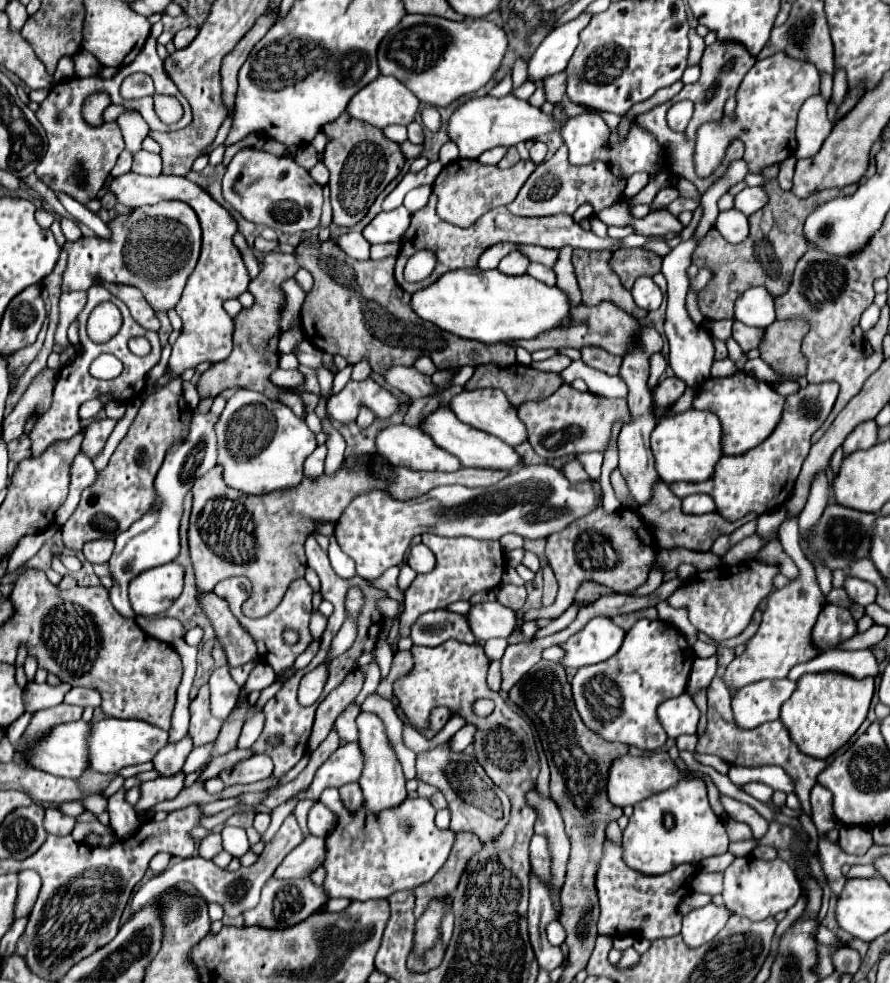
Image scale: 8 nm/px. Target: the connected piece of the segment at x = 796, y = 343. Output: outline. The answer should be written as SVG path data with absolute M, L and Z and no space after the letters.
M793 317L789 321L777 319L763 331L763 339L759 343L761 359L789 377L805 373L801 339L807 331L809 331L809 323L805 323L801 317Z

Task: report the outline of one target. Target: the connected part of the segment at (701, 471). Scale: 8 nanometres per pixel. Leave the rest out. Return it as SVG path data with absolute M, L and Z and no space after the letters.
M687 409L683 413L667 413L657 419L651 433L651 451L655 457L655 469L667 483L691 481L699 483L711 477L715 461L721 453L721 423L711 411Z

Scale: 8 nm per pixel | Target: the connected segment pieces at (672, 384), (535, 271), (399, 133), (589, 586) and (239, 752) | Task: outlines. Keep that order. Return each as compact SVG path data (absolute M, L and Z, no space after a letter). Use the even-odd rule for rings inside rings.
M671 377L659 383L651 393L653 393L653 401L665 409L665 407L671 407L683 395L683 391L685 391L685 385L677 377Z
M531 263L529 265L529 271L527 271L531 277L535 277L537 281L541 281L541 283L545 283L545 285L555 285L557 283L557 279L555 279L555 273L553 273L553 269L549 269L549 267L545 267L545 265L539 265L539 263Z
M391 125L391 127L387 127L387 129L383 129L383 135L387 137L387 139L391 139L391 141L395 141L395 143L403 143L403 141L407 141L407 127L399 127L399 125Z
M583 581L583 585L579 585L577 589L577 595L575 595L575 603L579 603L581 607L587 607L587 605L593 605L595 603L595 587L603 587L595 581Z
M250 748L234 749L225 755L214 758L205 771L199 776L197 782L214 777L221 771L233 766L235 763L253 756Z

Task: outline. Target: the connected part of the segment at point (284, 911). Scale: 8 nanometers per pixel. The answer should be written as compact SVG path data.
M271 877L261 891L259 905L245 911L245 925L263 925L263 927L289 927L303 919L307 919L311 913L321 909L327 903L327 895L321 887L317 887L309 877L305 879L275 879Z

